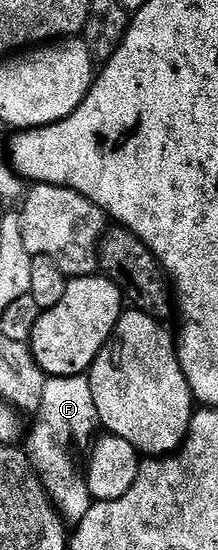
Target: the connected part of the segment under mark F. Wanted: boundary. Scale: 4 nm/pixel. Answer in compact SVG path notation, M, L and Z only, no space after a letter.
M51 376L46 379L41 411L36 413L37 426L29 438L27 455L33 473L41 479L62 520L76 526L87 518L87 510L95 503L85 473L73 461L73 443L85 440L98 431L95 398L91 398L91 382L84 376Z

